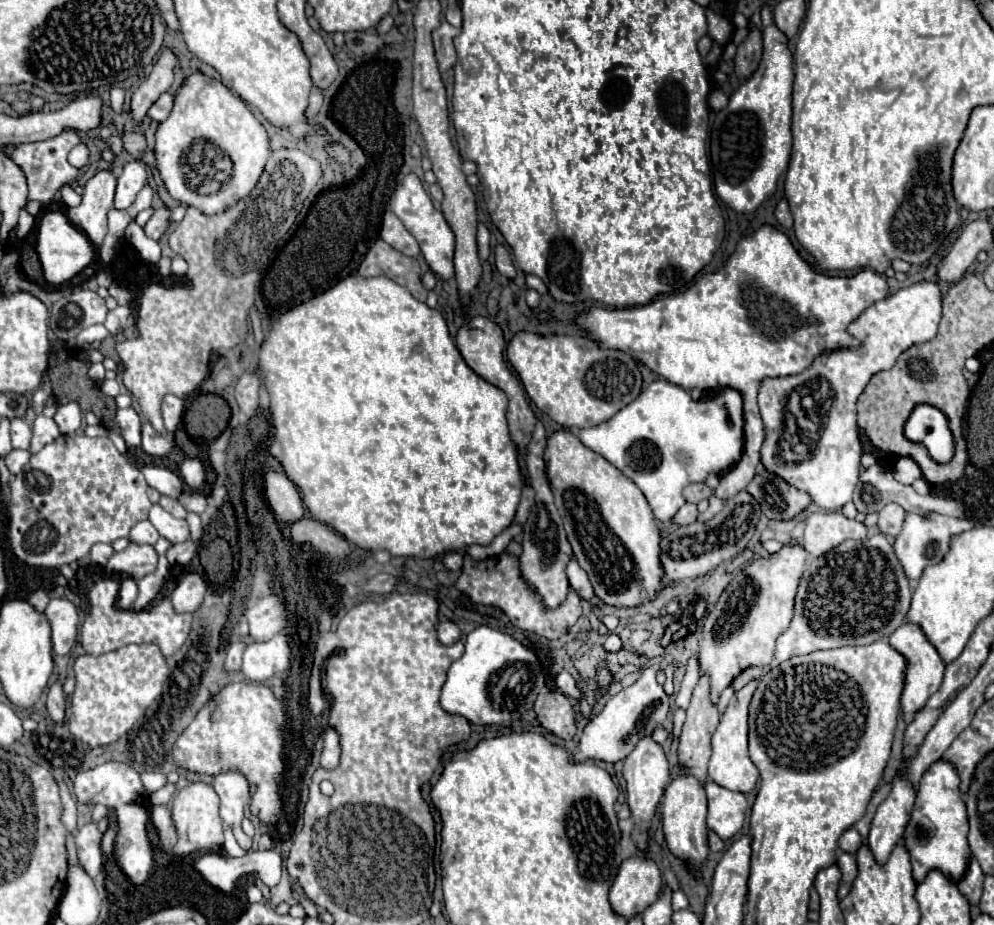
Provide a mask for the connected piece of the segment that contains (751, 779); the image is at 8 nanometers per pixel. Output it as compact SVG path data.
M749 682L743 690L739 690L731 698L725 714L721 716L721 724L715 730L713 740L711 740L713 752L711 752L711 760L709 760L709 778L715 784L719 784L727 790L733 790L733 792L741 792L741 794L749 794L759 780L759 772L747 754L747 710L749 710L749 702L753 698L755 688L757 688L757 682Z

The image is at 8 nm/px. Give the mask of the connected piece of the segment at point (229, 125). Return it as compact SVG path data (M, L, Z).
M201 72L185 78L173 112L155 132L157 168L171 198L195 206L203 214L219 214L249 196L269 154L269 136L263 124L239 96Z

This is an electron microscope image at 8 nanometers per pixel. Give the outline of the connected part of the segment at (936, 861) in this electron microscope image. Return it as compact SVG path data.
M937 760L921 778L915 806L903 834L903 846L909 852L913 866L913 880L919 884L931 870L939 870L951 882L959 882L967 870L967 862L971 860L967 830L969 822L965 802L959 792L959 774L951 762Z

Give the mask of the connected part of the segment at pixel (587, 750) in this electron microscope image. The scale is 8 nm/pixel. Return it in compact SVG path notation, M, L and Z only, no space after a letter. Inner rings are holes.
M651 666L644 668L641 678L635 684L611 696L605 708L601 710L601 714L589 720L579 742L579 750L573 754L573 760L575 762L603 760L613 764L625 760L625 756L635 748L637 740L651 734L665 720L667 712L669 712L669 696L665 694L663 686L657 682L657 670Z

